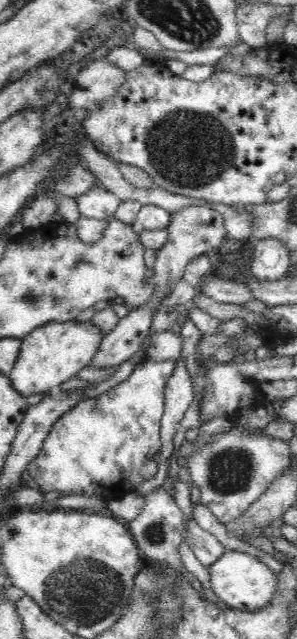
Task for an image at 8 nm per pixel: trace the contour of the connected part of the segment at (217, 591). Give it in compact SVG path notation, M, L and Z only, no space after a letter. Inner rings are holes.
M236 550L225 551L208 567L212 597L226 607L253 612L272 601L277 586L277 575L259 558Z

